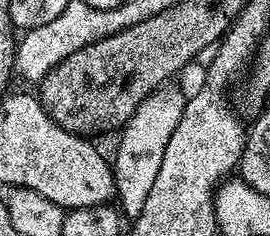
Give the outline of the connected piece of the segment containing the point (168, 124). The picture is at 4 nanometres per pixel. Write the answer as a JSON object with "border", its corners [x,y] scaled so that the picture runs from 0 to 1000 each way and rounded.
{"border":[[[581,386],[537,411],[496,470],[496,487],[452,534],[444,602],[430,614],[430,682],[411,686],[415,750],[430,767],[426,847],[456,915],[474,928],[504,924],[526,894],[526,873],[570,792],[570,754],[585,746],[585,720],[600,708],[615,606],[630,606],[630,572],[644,572],[659,504],[674,504],[685,415],[652,394],[607,390]]]}

